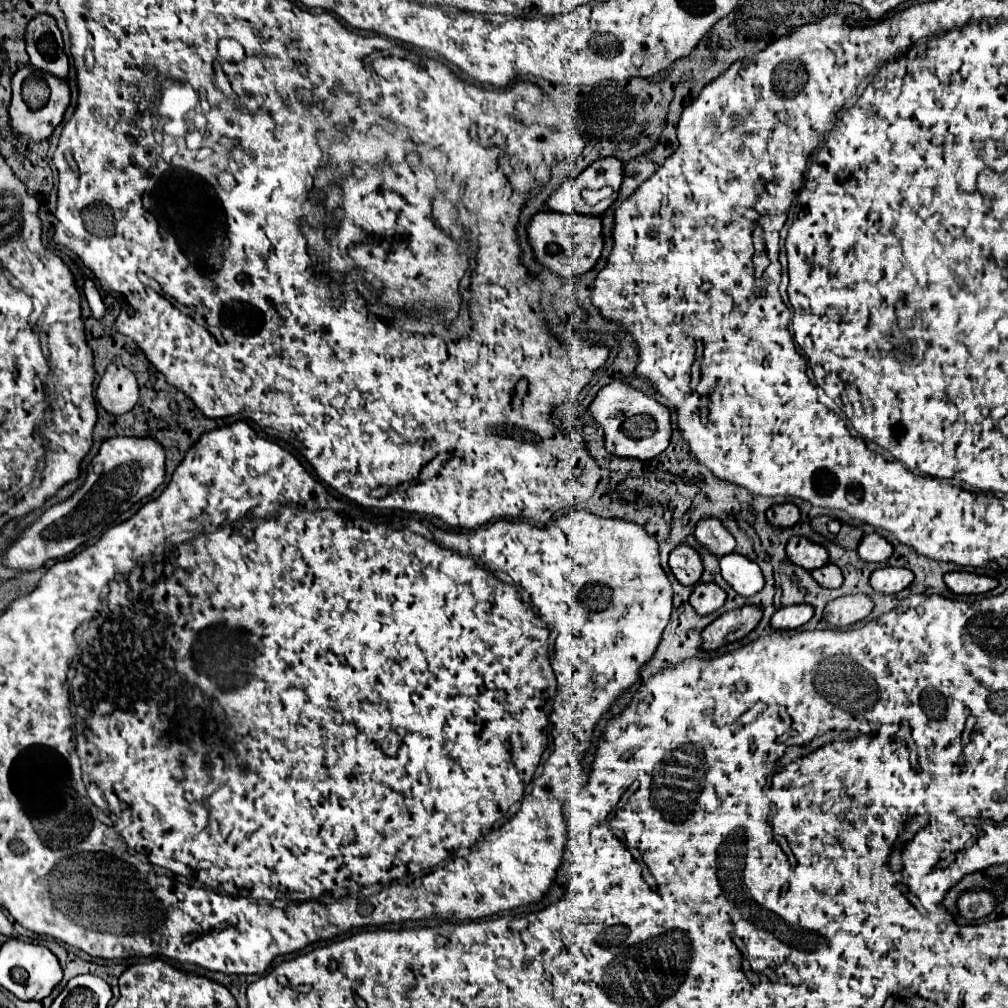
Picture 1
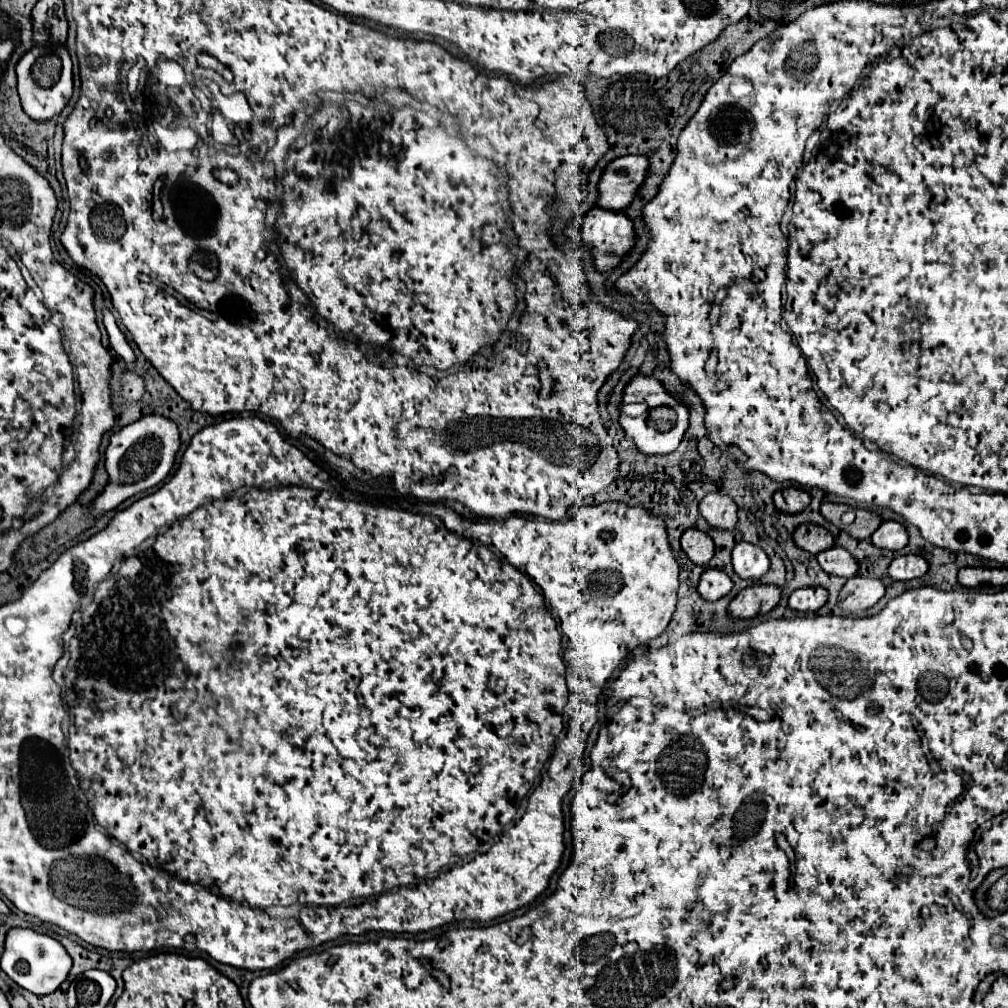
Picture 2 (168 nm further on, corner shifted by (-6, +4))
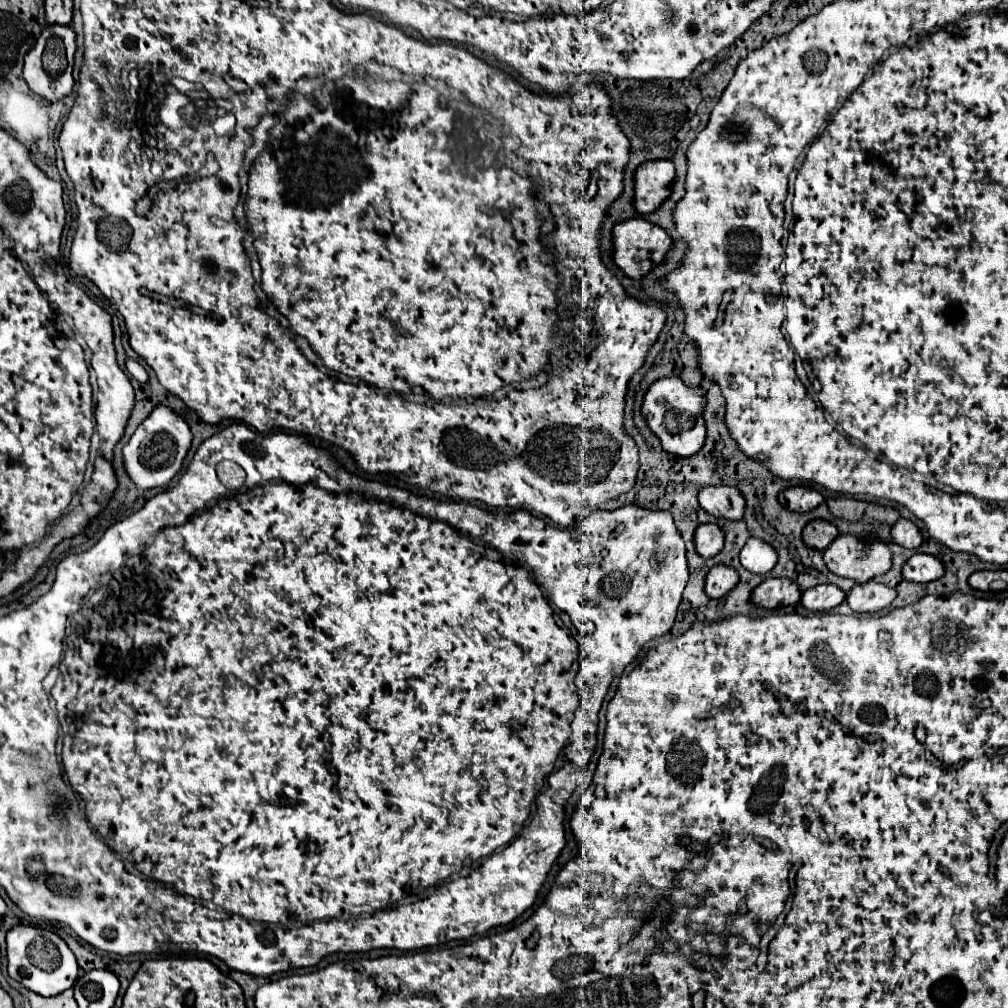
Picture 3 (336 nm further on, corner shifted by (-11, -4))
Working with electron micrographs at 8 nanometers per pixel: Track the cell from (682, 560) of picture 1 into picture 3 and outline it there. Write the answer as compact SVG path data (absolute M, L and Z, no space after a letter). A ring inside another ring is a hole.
M705 523L695 531L695 547L701 557L715 557L723 549L723 531L715 523Z

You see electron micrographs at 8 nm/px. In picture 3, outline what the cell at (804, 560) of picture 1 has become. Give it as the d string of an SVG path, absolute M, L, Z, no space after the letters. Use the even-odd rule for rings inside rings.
M825 519L809 521L803 529L803 541L809 547L815 547L819 551L825 551L825 547L835 539L835 535L839 535L837 527L831 521L825 521Z

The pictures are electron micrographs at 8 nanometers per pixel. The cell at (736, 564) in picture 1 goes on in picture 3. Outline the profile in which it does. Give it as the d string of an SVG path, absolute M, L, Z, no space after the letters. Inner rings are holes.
M749 537L745 547L741 549L739 559L747 571L757 573L757 575L767 575L777 563L777 553L769 543Z

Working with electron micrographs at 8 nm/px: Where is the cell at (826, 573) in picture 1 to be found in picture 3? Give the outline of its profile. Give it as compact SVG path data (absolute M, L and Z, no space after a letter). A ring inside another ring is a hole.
M839 533L823 551L823 559L831 573L857 583L871 581L875 575L883 575L891 569L887 543L877 537L859 537L853 533Z

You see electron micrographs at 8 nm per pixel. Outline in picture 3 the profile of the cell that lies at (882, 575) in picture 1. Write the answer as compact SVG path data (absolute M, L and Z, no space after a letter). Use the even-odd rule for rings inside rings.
M915 553L905 565L903 565L903 577L907 581L915 583L929 583L939 579L945 573L945 567L941 559L925 553Z

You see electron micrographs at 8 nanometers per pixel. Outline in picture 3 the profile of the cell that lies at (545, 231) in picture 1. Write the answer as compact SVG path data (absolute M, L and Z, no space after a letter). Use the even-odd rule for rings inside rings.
M629 219L629 221L621 221L615 225L613 229L613 247L615 247L615 253L613 253L613 259L615 263L623 269L623 273L631 279L643 279L649 271L653 271L657 265L661 265L665 261L665 255L671 251L673 239L669 239L669 235L645 221L645 219Z

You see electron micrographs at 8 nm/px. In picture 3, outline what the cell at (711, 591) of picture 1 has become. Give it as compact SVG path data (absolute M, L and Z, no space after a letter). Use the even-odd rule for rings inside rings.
M715 565L707 573L705 593L711 599L715 599L715 597L719 599L719 597L727 595L737 583L739 583L739 573L731 565Z

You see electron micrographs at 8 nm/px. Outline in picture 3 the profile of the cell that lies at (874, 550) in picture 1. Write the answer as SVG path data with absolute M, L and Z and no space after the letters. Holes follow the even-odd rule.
M899 519L891 529L893 541L905 549L917 549L923 543L923 535L919 527L909 519Z

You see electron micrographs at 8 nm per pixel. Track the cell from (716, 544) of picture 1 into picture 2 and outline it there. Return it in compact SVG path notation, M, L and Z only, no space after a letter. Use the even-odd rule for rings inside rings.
M710 493L700 501L700 515L716 529L734 529L736 527L736 503L726 499L726 495Z

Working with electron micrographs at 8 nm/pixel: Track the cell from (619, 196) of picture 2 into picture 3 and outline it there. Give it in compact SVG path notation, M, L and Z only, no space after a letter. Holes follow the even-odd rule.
M669 159L643 163L635 175L635 209L653 213L669 195L675 179L675 167Z

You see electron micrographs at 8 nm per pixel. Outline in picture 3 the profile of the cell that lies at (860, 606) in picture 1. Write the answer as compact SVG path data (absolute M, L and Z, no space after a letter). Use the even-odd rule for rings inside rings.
M867 581L867 583L857 583L851 593L847 595L847 603L855 613L875 613L893 603L897 597L897 591L889 585Z

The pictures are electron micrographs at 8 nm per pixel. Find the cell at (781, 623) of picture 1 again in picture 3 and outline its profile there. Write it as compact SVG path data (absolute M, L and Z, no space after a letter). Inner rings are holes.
M817 585L801 595L801 603L809 611L829 611L845 601L845 593L837 585Z

